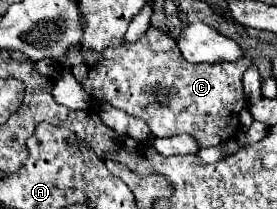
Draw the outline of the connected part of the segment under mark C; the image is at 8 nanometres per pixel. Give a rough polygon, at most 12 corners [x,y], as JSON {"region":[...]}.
{"region":[[161,29],[111,51],[73,47],[93,99],[153,137],[233,139],[247,105],[231,63],[187,63]]}

